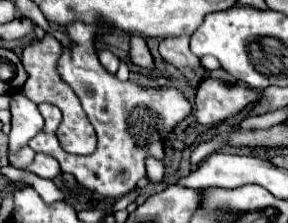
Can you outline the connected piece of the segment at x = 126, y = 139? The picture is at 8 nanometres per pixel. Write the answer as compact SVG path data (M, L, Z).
M72 21L66 25L66 35L72 41L72 47L64 47L58 59L58 75L62 81L70 85L76 93L84 111L96 129L98 147L92 155L70 155L66 153L56 137L56 129L60 125L62 113L54 105L38 105L44 117L44 129L32 137L28 143L34 151L52 155L58 159L62 173L70 173L80 185L86 189L106 195L106 197L122 197L130 193L136 183L146 175L144 159L146 155L154 155L156 159L164 157L164 143L166 135L174 129L176 123L186 119L192 111L188 99L174 87L156 87L156 89L142 89L130 81L118 81L116 75L110 75L98 61L94 43L100 35L104 35L110 27L106 23L82 23Z

